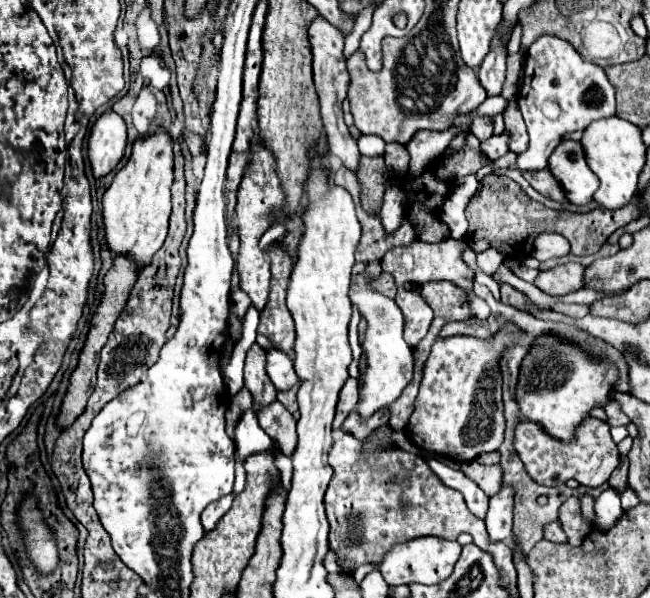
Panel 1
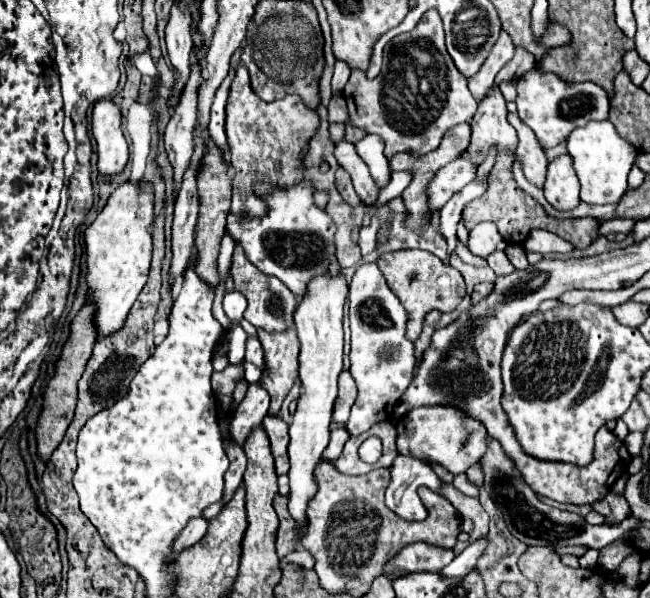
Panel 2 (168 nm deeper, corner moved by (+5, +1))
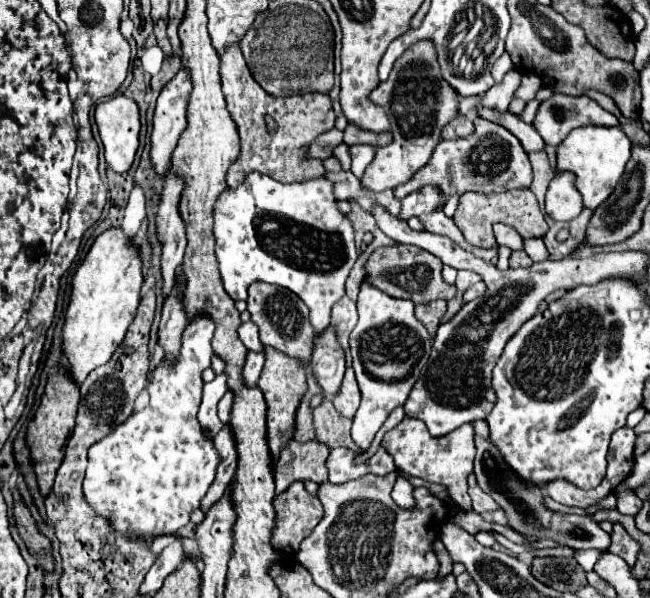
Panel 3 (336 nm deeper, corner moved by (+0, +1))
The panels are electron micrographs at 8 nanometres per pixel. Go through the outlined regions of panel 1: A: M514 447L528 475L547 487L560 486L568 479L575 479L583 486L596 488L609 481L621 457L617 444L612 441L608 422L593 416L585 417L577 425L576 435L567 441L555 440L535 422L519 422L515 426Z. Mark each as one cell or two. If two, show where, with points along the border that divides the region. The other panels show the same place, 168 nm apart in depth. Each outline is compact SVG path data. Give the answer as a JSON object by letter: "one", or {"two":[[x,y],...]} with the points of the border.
{"A":"one"}

